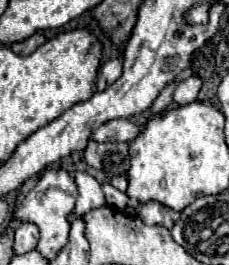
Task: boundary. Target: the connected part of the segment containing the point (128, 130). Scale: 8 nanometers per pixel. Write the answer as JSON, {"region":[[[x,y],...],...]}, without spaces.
{"region":[[[110,120],[96,128],[90,136],[90,140],[96,142],[132,142],[140,134],[140,126],[136,126],[130,120]]]}

